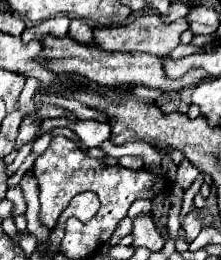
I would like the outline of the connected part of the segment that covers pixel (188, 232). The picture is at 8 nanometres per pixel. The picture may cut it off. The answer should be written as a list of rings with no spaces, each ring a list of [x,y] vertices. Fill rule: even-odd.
[[[193,209],[193,211],[187,215],[187,219],[183,221],[181,227],[185,229],[185,239],[187,239],[187,243],[191,243],[191,241],[199,235],[199,231],[201,231],[201,221],[197,219],[197,209]]]

